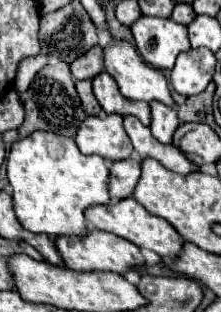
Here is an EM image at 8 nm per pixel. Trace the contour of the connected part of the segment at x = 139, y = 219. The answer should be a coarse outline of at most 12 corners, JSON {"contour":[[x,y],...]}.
{"contour":[[133,197],[91,207],[91,229],[173,261],[183,237]]}

